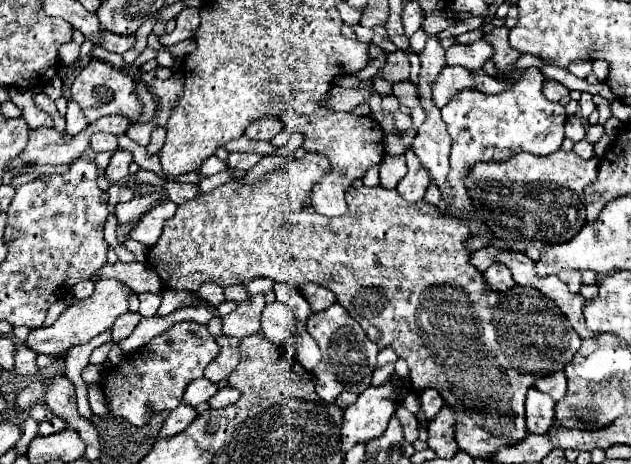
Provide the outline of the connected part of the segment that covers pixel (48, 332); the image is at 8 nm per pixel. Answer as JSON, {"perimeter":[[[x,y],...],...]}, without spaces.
{"perimeter":[[[98,280],[94,294],[86,300],[78,300],[76,304],[68,306],[52,326],[40,326],[40,328],[30,330],[26,346],[32,348],[36,354],[56,356],[56,354],[68,352],[72,346],[90,342],[94,336],[98,336],[106,328],[110,328],[112,322],[120,314],[128,312],[128,294],[130,292],[132,290],[126,284],[122,284],[120,280]]]}

